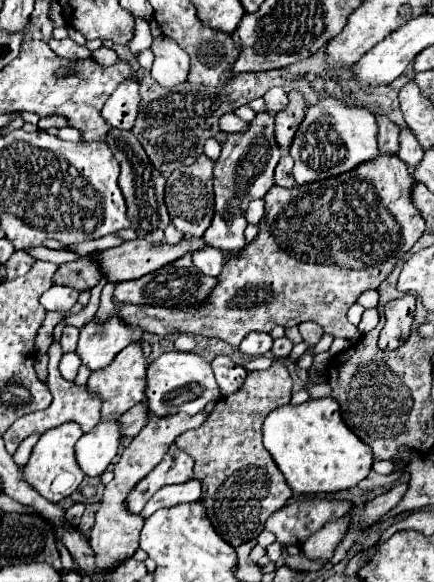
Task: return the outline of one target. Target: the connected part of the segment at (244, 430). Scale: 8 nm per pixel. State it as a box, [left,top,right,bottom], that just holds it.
[176,360,292,548]

